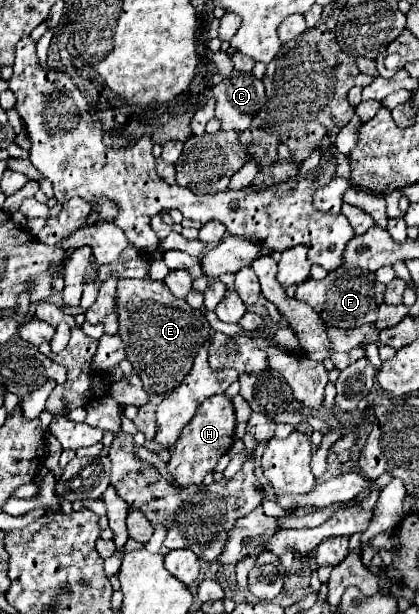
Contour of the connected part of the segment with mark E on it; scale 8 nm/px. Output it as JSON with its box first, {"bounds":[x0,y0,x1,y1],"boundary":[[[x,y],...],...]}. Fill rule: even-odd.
{"bounds":[117,279,211,439],"boundary":[[[121,279],[117,283],[117,317],[119,337],[127,351],[127,361],[133,365],[149,395],[149,403],[139,409],[133,423],[147,439],[155,437],[155,407],[163,401],[191,371],[197,349],[209,339],[211,327],[201,311],[187,305],[185,299],[171,295],[163,281]]]}

